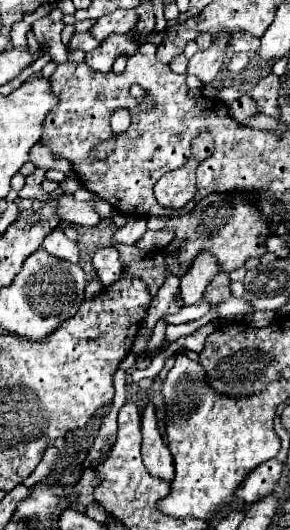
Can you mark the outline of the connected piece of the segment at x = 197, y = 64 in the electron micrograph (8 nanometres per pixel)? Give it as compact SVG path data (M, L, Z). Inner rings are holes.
M223 33L223 35L217 35L213 45L205 51L197 51L191 59L189 59L189 67L187 67L187 73L189 75L195 75L203 87L211 85L223 65L223 59L225 59L225 51L227 51L227 45L229 45L229 33Z

